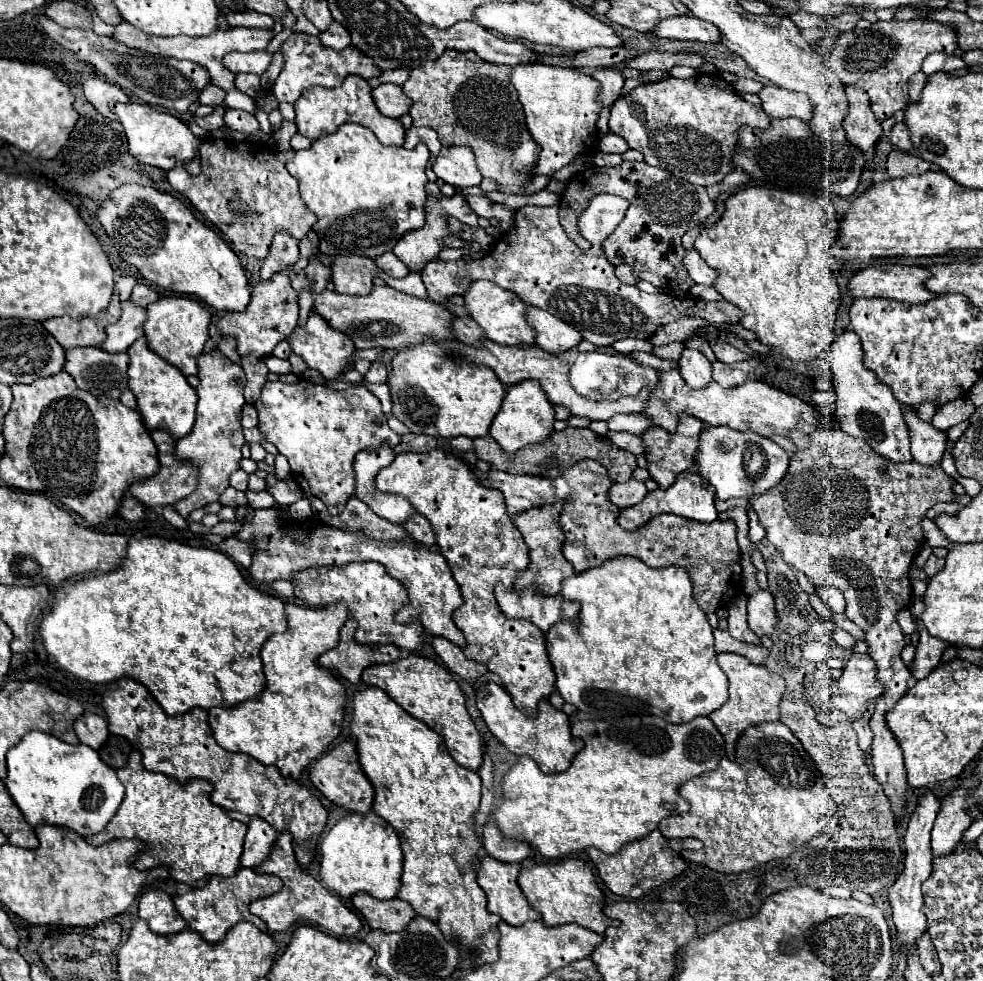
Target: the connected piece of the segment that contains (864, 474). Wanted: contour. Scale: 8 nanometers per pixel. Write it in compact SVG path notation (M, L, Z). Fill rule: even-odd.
M841 429L813 431L811 445L805 453L795 453L787 475L773 489L765 491L759 497L753 497L749 503L759 515L759 523L767 531L767 539L779 549L785 563L801 569L815 587L833 585L837 587L847 601L847 617L859 625L865 633L869 645L869 655L877 665L877 681L883 685L883 695L875 699L875 711L871 715L873 745L871 757L875 767L875 777L883 785L885 795L891 801L895 817L901 815L907 791L907 773L903 767L903 751L885 723L885 713L907 693L907 683L911 671L901 659L901 649L905 647L905 637L897 625L895 613L911 603L911 583L909 583L909 565L923 545L923 531L919 521L925 517L925 511L939 501L953 501L953 479L945 475L941 465L925 467L917 461L895 463L875 453L867 441L851 437Z

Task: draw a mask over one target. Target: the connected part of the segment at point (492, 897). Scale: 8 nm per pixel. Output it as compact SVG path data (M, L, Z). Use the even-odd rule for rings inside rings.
M481 855L477 863L477 883L487 895L487 909L515 927L541 917L517 885L519 869L521 865L501 865L489 855Z

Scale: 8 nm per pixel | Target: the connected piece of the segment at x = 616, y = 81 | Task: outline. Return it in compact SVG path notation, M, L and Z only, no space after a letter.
M597 69L593 73L593 79L597 79L601 83L601 91L597 101L603 107L609 107L613 101L617 101L617 97L621 95L621 87L623 87L623 77L619 75L617 69Z

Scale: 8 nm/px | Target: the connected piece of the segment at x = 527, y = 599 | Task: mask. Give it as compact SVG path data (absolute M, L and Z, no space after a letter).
M497 585L495 599L509 619L527 619L535 623L543 633L547 633L555 623L575 621L579 615L579 605L575 601L565 601L557 597L537 597L537 593L517 593L515 589L505 589Z

